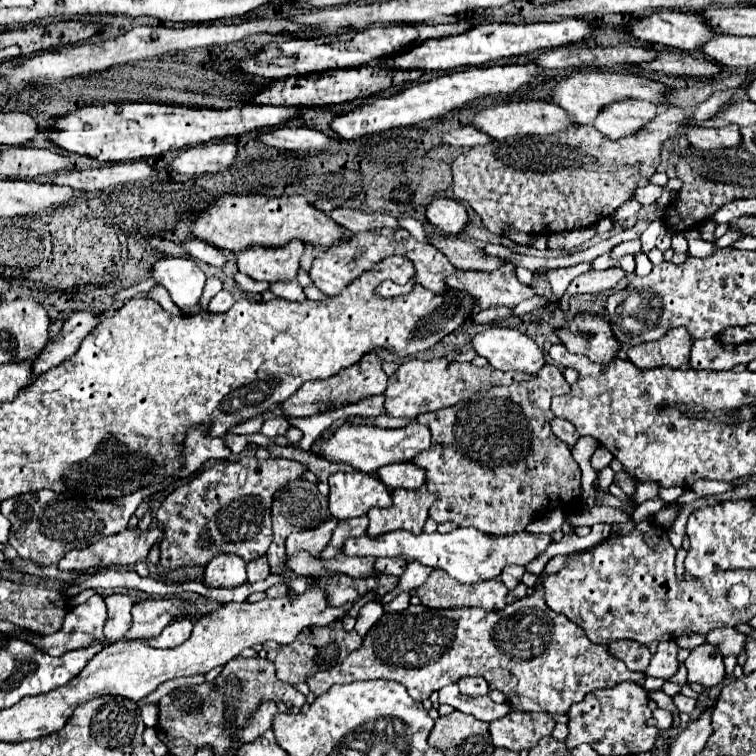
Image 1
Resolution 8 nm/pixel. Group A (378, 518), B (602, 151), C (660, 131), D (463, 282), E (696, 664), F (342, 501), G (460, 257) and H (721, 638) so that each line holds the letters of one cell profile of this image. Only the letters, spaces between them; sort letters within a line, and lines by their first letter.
A
B C
D
E
F
G
H

